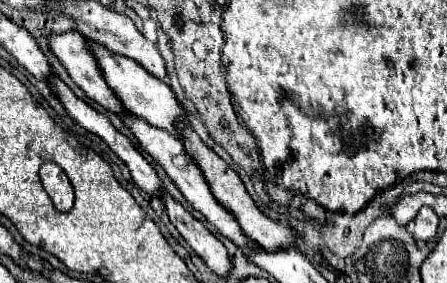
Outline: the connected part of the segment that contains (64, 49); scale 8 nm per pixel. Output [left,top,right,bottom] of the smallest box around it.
[48,30,122,114]

